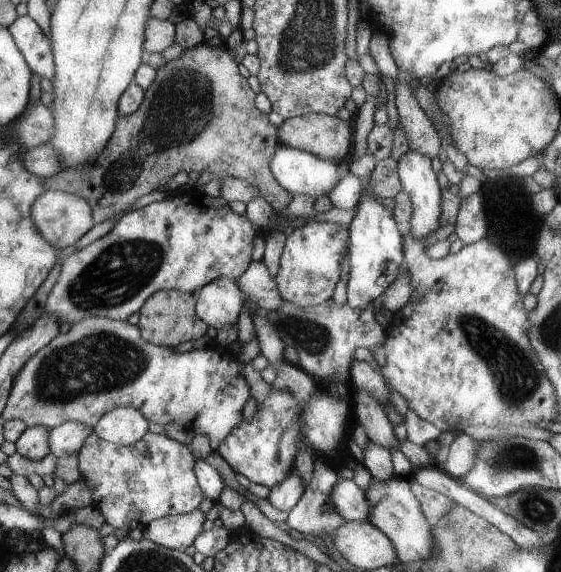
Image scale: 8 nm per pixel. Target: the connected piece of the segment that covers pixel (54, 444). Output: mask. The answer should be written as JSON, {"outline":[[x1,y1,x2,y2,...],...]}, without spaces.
{"outline":[[65,422,50,429,50,452,57,458,75,455,94,432,94,426,77,422]]}

